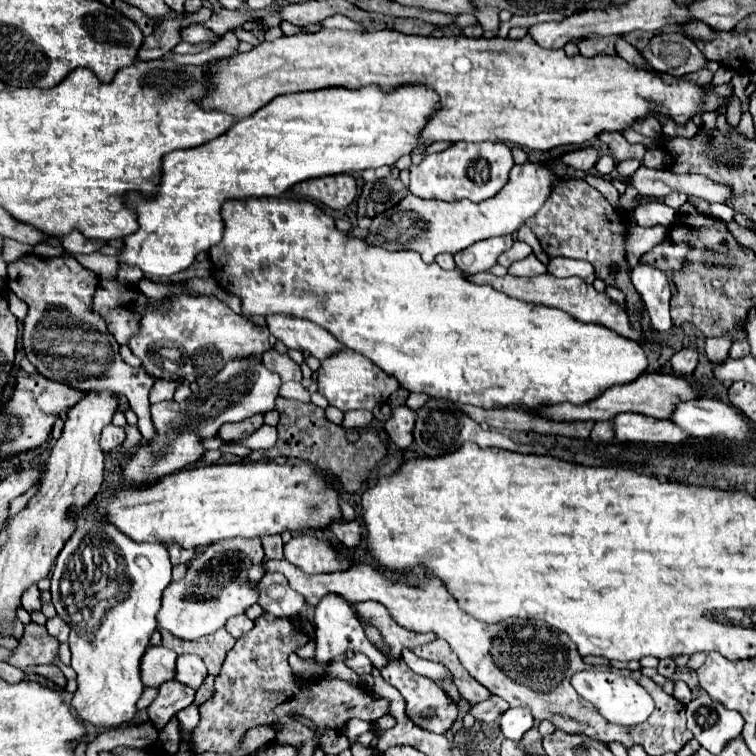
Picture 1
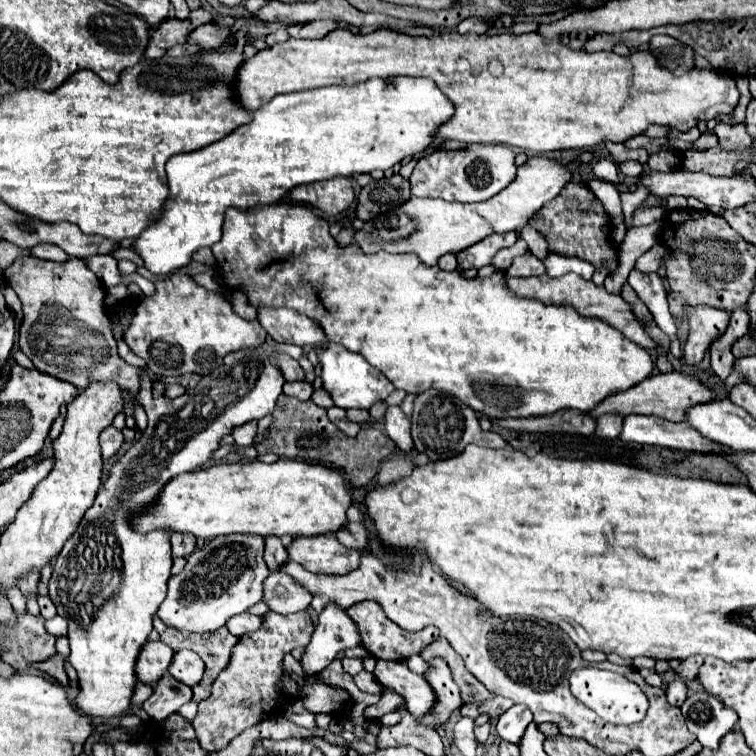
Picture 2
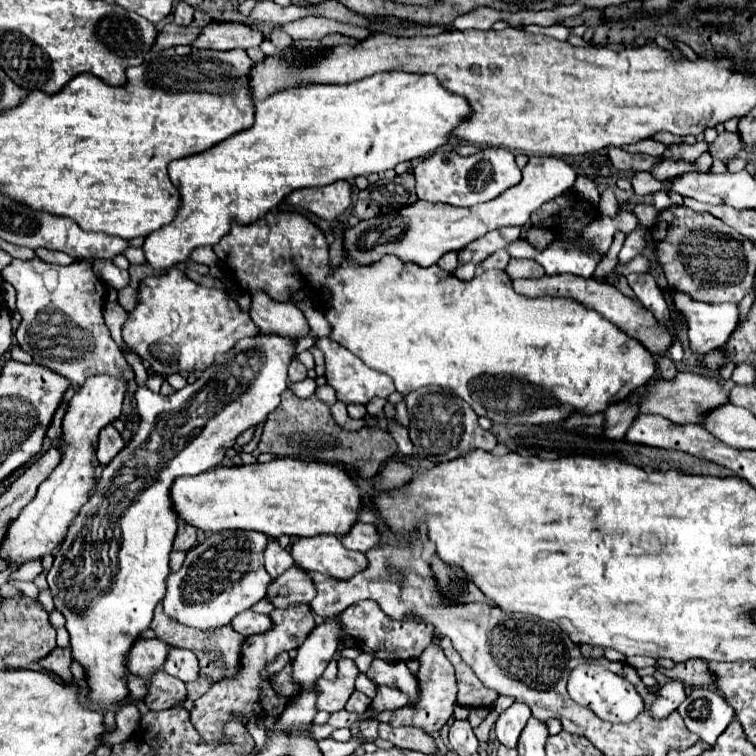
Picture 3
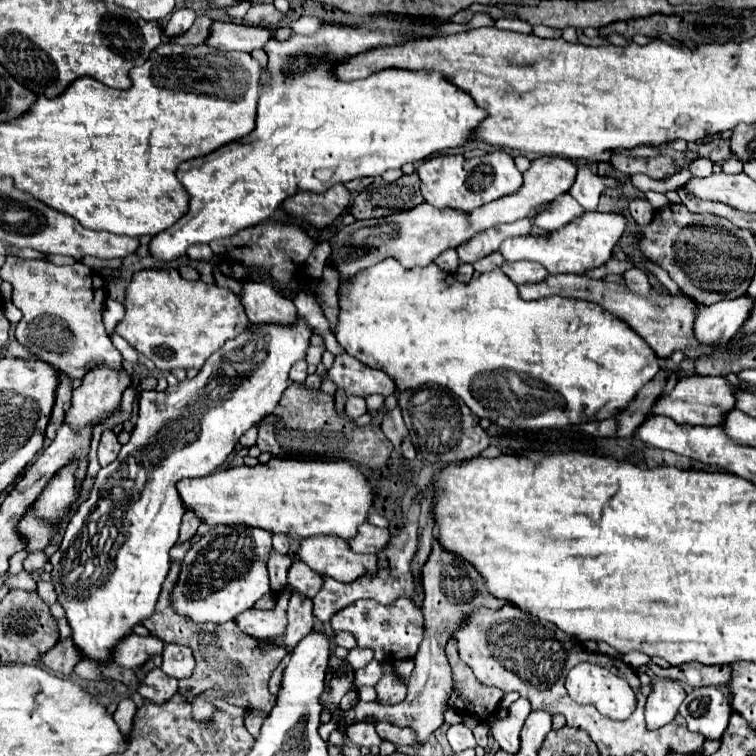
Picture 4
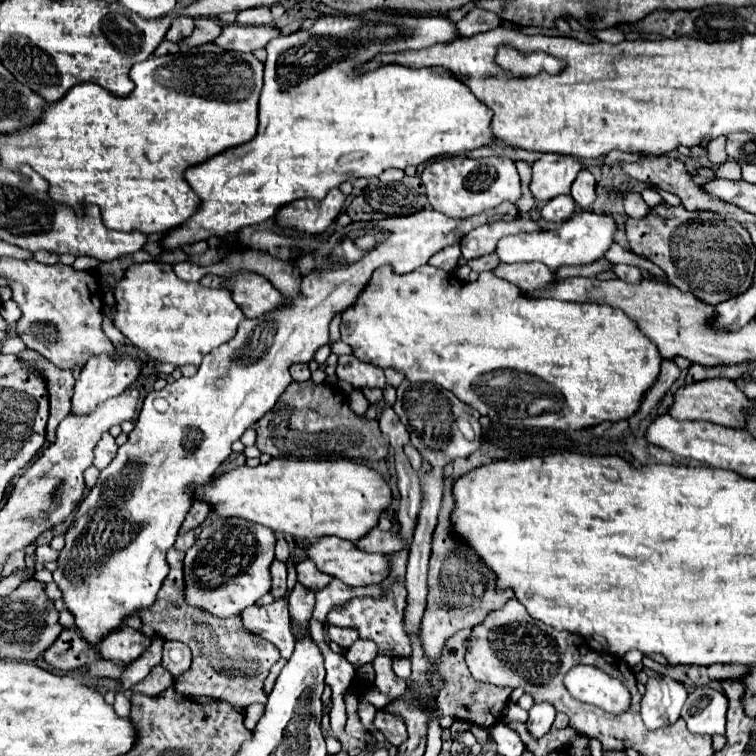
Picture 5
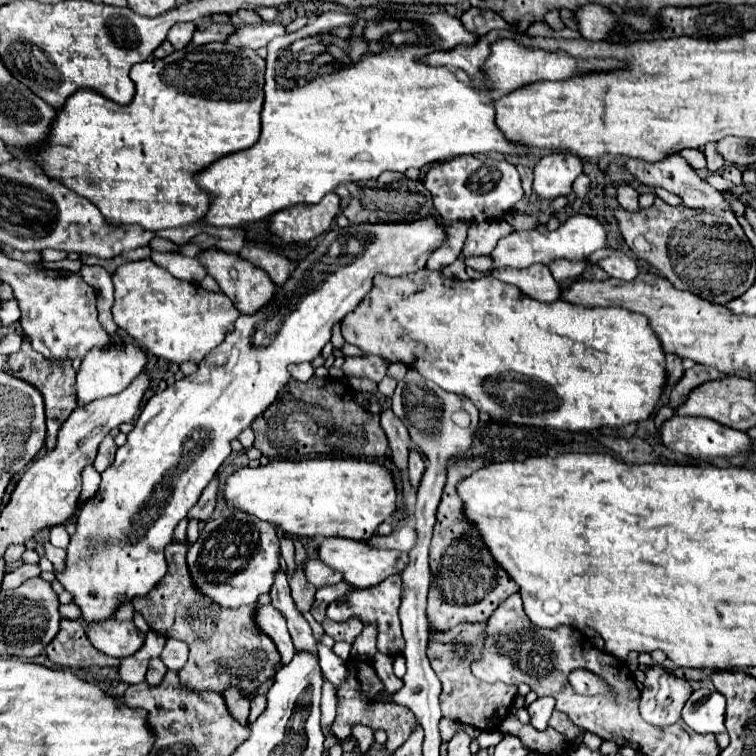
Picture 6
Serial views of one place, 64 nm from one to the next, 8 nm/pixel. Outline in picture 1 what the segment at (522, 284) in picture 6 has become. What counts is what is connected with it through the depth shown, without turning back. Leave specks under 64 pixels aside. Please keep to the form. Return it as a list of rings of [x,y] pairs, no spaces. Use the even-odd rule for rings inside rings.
[[[534,254],[524,260],[518,260],[516,264],[512,264],[508,268],[508,274],[512,274],[512,276],[538,276],[544,272],[546,272],[546,266]]]

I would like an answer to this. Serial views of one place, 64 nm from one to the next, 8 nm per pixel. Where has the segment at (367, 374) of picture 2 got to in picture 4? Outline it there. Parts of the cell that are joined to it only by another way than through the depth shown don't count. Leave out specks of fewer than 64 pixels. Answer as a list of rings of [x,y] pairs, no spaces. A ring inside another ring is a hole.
[[[342,352],[334,356],[332,368],[328,370],[328,378],[344,390],[346,396],[358,396],[366,398],[370,394],[390,396],[396,392],[396,386],[392,384],[392,378],[388,378],[384,372],[368,368],[354,356]]]

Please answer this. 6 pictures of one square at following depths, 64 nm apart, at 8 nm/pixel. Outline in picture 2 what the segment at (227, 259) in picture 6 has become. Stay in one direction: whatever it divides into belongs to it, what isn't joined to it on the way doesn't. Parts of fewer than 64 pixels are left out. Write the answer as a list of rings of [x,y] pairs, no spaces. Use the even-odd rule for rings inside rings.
[[[260,308],[258,320],[276,342],[296,346],[316,346],[326,340],[326,334],[308,316],[286,308]]]

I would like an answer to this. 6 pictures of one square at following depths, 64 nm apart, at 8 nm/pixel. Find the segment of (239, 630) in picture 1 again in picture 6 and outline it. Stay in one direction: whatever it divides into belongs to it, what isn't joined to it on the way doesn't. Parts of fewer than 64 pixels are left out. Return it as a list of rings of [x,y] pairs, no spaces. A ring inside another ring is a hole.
[[[272,604],[256,606],[254,624],[262,634],[266,634],[276,644],[276,648],[282,656],[282,664],[288,664],[296,650],[294,650],[294,644],[292,644],[292,638],[290,638],[290,632],[288,632],[282,612],[276,610]]]

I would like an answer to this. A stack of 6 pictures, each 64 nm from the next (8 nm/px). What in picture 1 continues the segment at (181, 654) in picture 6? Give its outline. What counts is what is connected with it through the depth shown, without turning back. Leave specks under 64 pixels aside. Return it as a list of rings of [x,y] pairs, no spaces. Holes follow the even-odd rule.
[[[184,654],[178,656],[176,660],[176,680],[198,690],[202,686],[202,682],[206,680],[208,670],[204,666],[204,662],[200,660],[200,656],[196,654]]]

